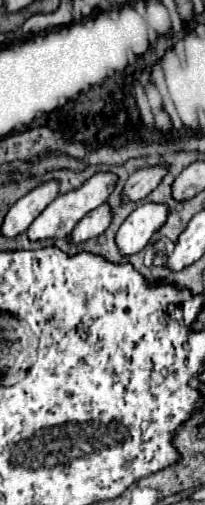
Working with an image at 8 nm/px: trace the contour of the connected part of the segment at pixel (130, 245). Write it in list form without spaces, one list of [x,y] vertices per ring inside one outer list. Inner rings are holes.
[[[144,203],[122,223],[116,243],[122,255],[134,255],[142,251],[152,235],[166,223],[168,207],[164,203]]]

